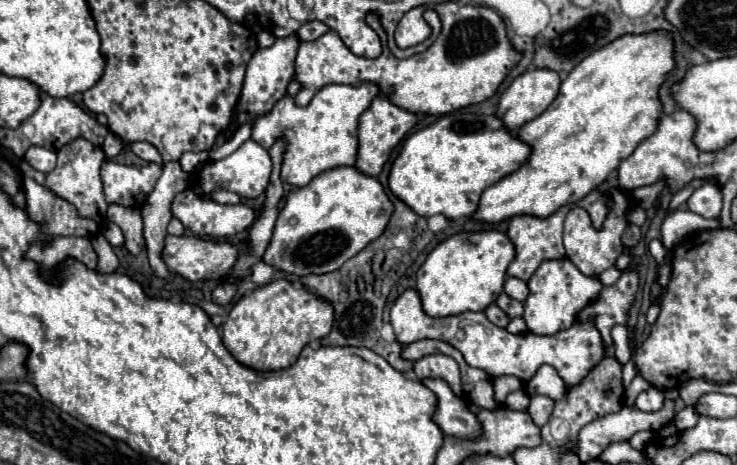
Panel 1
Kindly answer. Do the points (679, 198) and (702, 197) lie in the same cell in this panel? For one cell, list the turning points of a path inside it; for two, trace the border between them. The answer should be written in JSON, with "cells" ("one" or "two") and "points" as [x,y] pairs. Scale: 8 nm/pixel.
{"cells":"two","points":[[685,207],[687,200],[689,199],[689,196],[691,196],[691,194],[697,188],[700,188],[704,183],[710,181]]}

